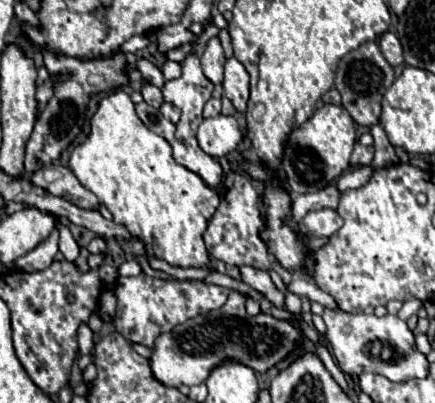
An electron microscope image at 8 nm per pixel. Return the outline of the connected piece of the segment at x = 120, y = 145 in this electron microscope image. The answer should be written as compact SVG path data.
M117 90L99 100L95 114L91 116L91 132L83 144L75 146L69 156L69 168L77 176L77 180L91 190L99 202L113 214L117 224L123 224L131 234L135 234L141 242L147 244L149 252L161 260L167 260L175 266L207 266L207 250L203 244L203 232L219 206L219 198L215 190L203 186L203 180L177 164L171 156L171 146L163 136L151 132L137 116L135 106L127 92Z

